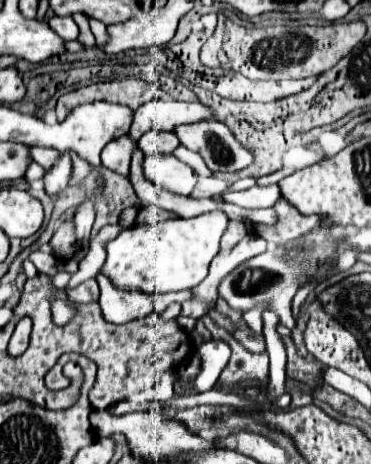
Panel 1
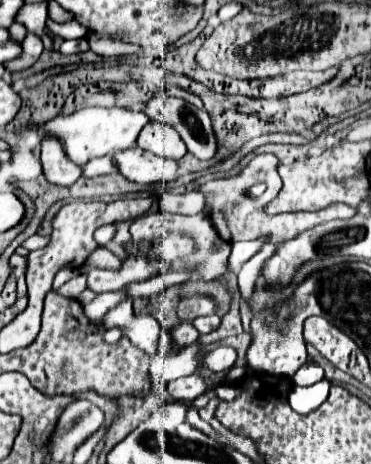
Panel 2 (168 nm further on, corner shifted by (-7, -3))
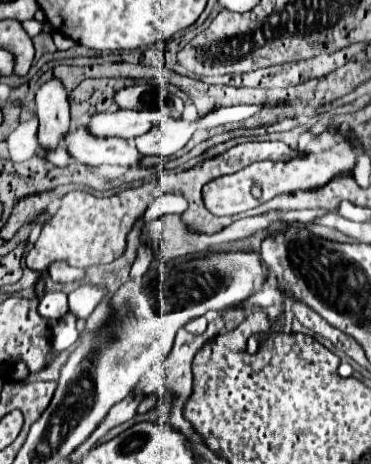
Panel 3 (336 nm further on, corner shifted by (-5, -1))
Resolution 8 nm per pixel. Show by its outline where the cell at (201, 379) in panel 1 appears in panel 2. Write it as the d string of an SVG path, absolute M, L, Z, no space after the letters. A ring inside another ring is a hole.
M265 244L262 249L248 260L238 273L238 288L241 296L246 302L251 301L252 292L258 276L261 275L262 268L277 250L274 244Z

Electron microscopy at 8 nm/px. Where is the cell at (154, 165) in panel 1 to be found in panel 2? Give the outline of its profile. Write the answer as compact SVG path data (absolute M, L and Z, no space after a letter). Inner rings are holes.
M138 146L118 152L114 156L114 164L124 178L138 184L168 182L168 180L176 180L178 176L178 164L174 160L148 154Z

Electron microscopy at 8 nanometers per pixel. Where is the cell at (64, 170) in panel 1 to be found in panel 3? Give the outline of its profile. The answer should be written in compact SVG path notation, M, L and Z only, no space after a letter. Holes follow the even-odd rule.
M48 80L36 92L36 114L40 120L38 140L46 152L56 150L70 130L68 96L58 80Z

